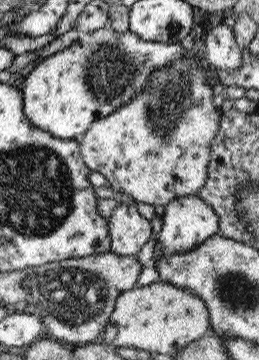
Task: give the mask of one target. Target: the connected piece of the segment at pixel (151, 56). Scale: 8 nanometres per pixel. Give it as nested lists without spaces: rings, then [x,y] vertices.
[[[106,24],[92,32],[79,33],[79,40],[42,58],[27,75],[16,79],[24,115],[33,126],[58,139],[78,139],[92,121],[134,99],[148,85],[148,75],[186,55],[180,42],[140,39],[130,30],[117,32]]]

